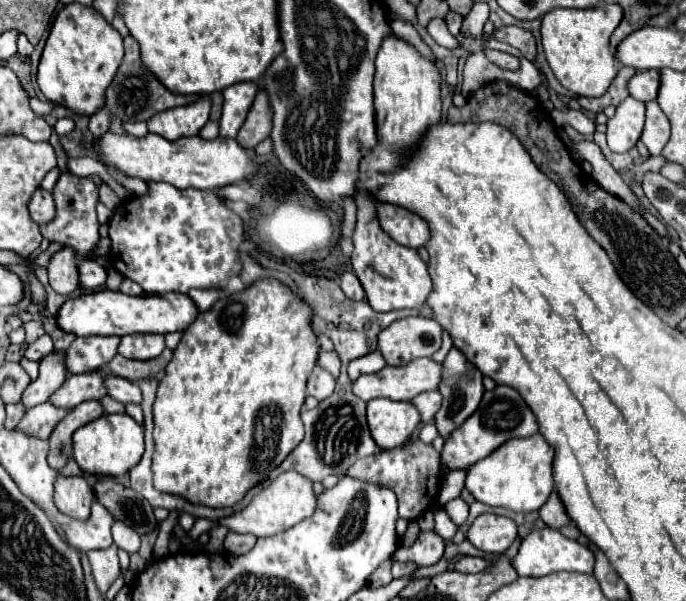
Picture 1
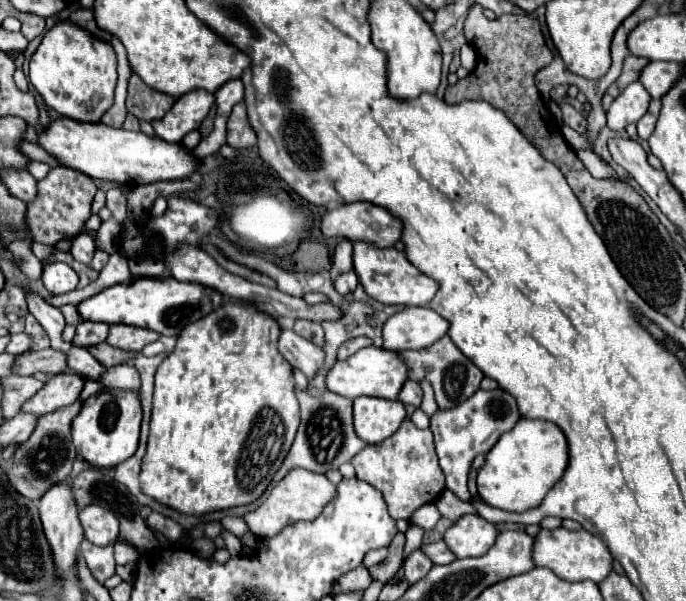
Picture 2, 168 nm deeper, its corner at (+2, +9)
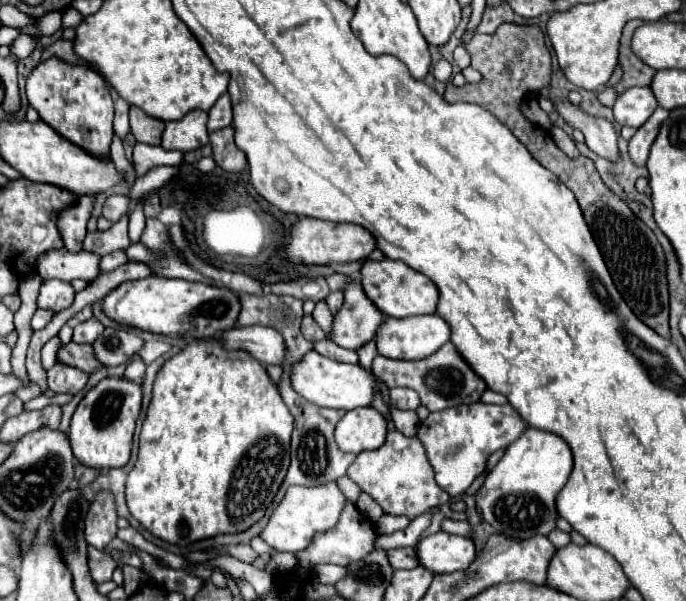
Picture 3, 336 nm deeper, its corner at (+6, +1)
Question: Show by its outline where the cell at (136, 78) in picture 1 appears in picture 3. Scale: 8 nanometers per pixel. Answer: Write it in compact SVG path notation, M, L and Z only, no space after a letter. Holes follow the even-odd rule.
M132 106L130 108L130 128L132 128L132 134L138 142L158 146L162 132L164 132L164 122L154 120L154 118L146 116L140 108Z

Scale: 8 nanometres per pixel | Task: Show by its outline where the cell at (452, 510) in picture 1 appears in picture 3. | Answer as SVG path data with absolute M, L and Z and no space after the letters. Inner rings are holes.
M468 404L446 408L440 412L432 412L418 430L418 438L426 448L428 462L436 474L436 482L444 488L452 498L464 494L476 476L486 470L486 462L490 454L500 448L510 446L518 436L528 430L528 424L518 416L518 412L510 406L494 406L494 404Z

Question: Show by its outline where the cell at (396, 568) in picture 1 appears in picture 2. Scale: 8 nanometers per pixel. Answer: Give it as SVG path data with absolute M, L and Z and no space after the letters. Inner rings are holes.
M398 532L392 540L392 544L388 546L390 548L390 554L384 562L380 562L378 566L372 566L370 568L370 574L374 580L382 580L382 582L388 582L396 572L398 568L402 566L404 562L404 544L406 544L406 536L402 532Z

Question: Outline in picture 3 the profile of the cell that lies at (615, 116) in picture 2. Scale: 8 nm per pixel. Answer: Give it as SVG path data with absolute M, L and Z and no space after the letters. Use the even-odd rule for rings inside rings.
M648 86L628 88L618 96L616 104L612 106L616 122L620 126L632 126L632 128L640 128L656 108L658 108L658 100L654 98Z

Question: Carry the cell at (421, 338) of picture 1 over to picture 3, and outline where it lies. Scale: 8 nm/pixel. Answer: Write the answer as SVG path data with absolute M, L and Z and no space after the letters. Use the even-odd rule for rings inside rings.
M438 314L430 316L410 316L410 318L386 318L376 330L378 354L394 360L422 360L432 356L440 346L450 340L450 326Z

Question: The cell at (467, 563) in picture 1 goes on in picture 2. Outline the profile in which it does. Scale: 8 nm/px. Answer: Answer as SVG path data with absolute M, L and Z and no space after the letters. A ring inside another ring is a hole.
M442 540L434 542L434 544L422 544L422 550L430 556L430 560L434 564L450 564L450 562L456 560L454 552L446 546L446 542L442 544Z

